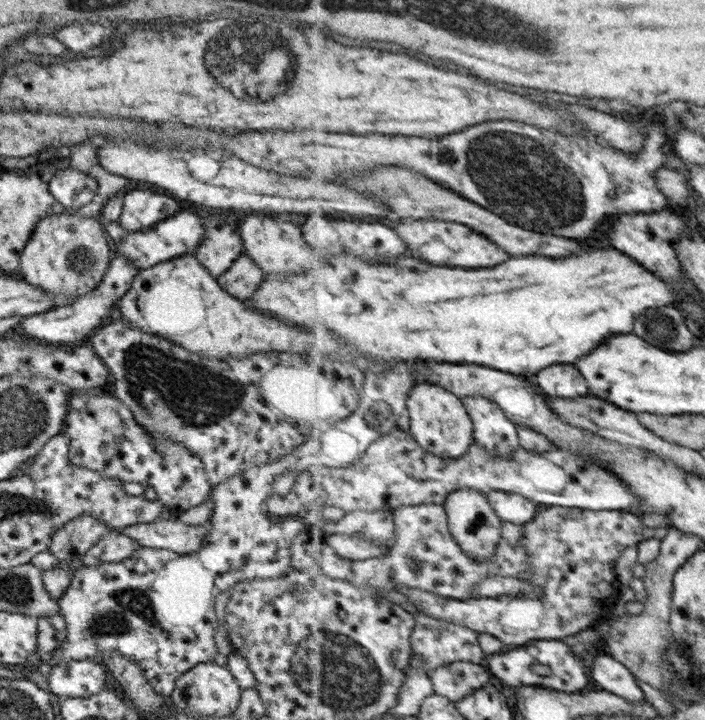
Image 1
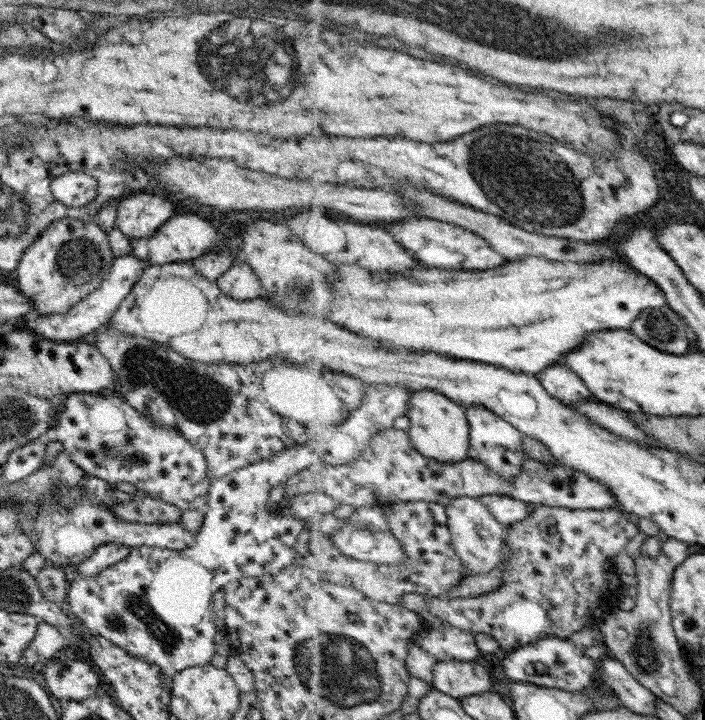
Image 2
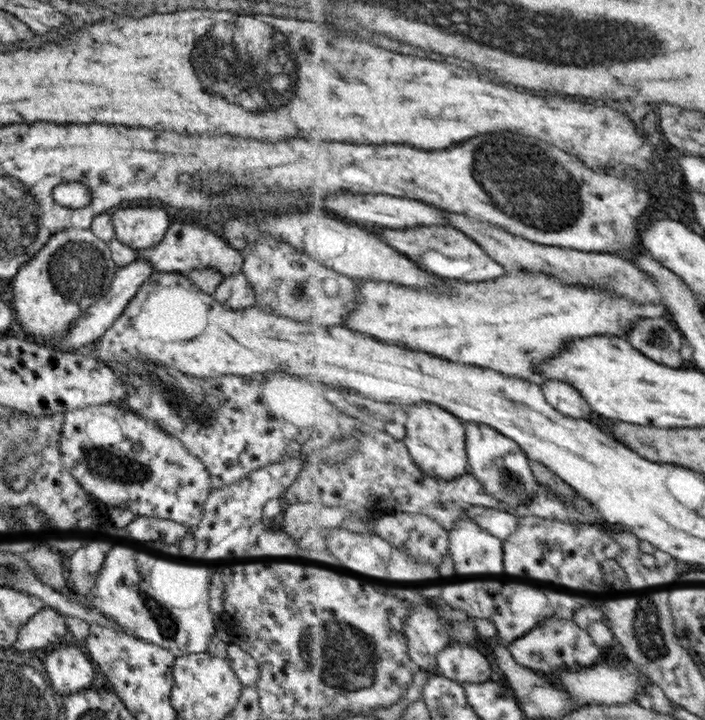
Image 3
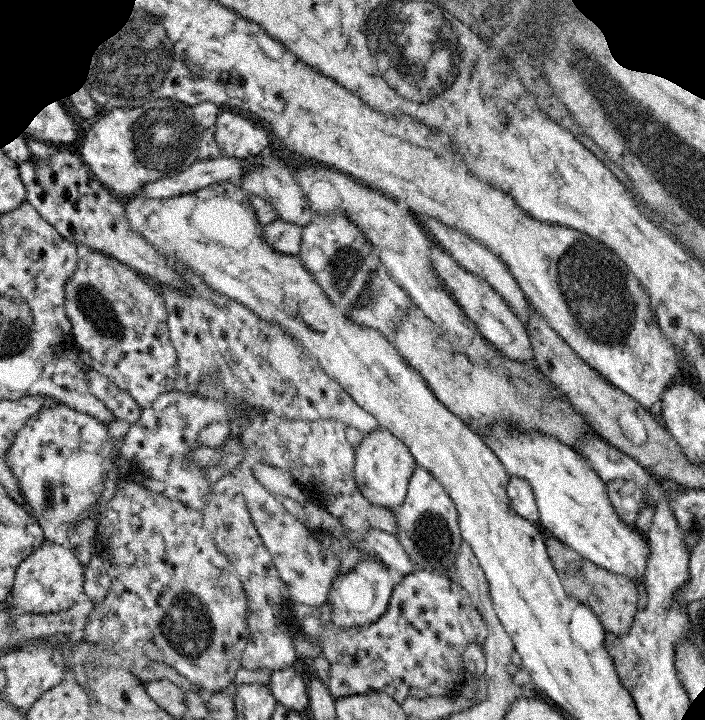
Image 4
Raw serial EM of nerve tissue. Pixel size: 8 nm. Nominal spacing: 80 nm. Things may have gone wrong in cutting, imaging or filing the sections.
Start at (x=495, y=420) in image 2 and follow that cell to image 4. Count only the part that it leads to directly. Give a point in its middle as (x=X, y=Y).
(x=428, y=532)

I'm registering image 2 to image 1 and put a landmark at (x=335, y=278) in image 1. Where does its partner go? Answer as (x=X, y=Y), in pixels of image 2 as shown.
(x=335, y=278)

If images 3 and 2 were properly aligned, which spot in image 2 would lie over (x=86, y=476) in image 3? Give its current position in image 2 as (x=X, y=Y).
(x=87, y=459)

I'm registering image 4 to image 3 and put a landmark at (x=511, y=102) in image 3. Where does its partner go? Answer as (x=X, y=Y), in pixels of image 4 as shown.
(x=623, y=216)

